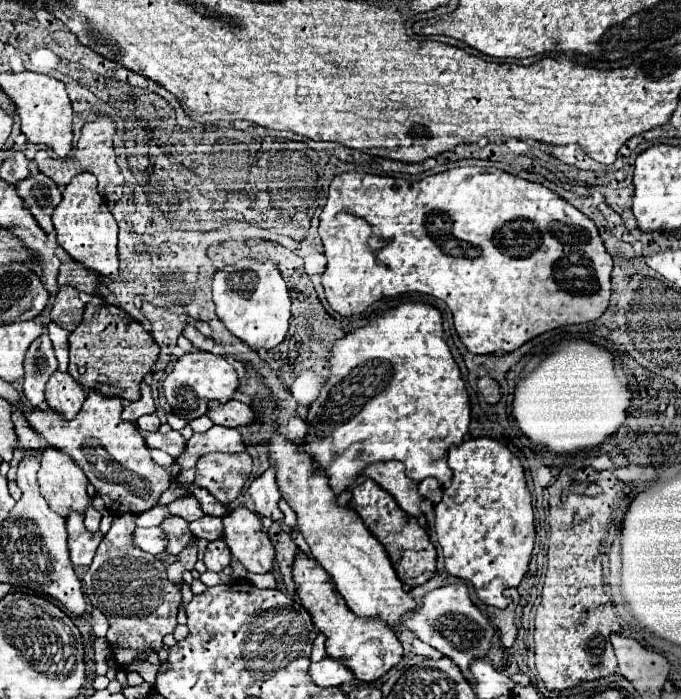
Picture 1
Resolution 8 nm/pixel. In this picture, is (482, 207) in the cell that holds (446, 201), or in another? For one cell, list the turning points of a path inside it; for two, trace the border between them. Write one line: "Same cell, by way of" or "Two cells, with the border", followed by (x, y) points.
Same cell, by way of (451, 206)

